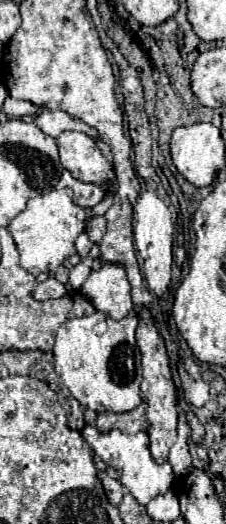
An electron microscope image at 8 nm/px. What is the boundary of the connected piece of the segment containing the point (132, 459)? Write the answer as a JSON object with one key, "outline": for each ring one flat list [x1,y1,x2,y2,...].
{"outline":[[85,426,81,430,81,436,85,438,85,442,93,448,93,452,111,468,115,468,121,476,121,484,129,490,129,494,141,504,147,506,151,498,165,494,171,484,173,484,173,470,169,462,157,464,151,454,149,454,149,436,145,432,137,432,137,434,123,434,119,430,111,430,107,434,99,434,95,426]]}

